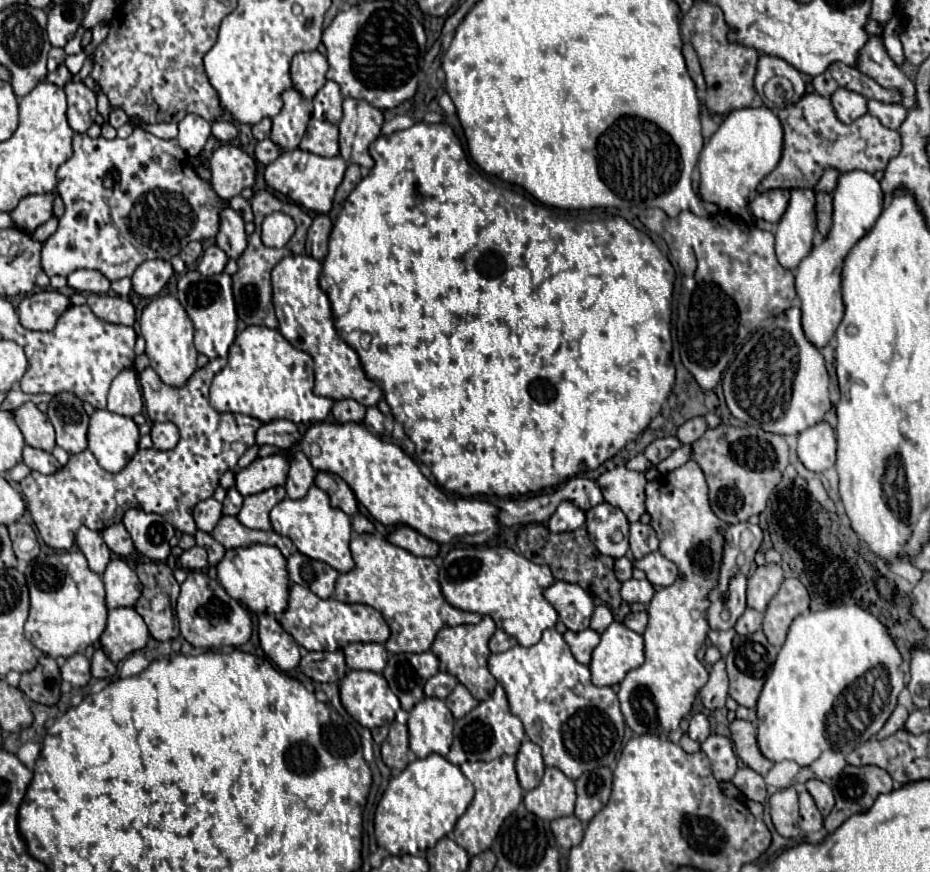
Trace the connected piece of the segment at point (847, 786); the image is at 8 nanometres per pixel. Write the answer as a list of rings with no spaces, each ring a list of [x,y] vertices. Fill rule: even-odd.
[[[874,765],[844,767],[844,771],[836,779],[832,779],[836,805],[832,813],[824,819],[824,829],[828,833],[834,833],[848,817],[856,813],[866,813],[880,793],[892,789],[894,789],[892,777],[888,775],[888,771],[880,767]]]

